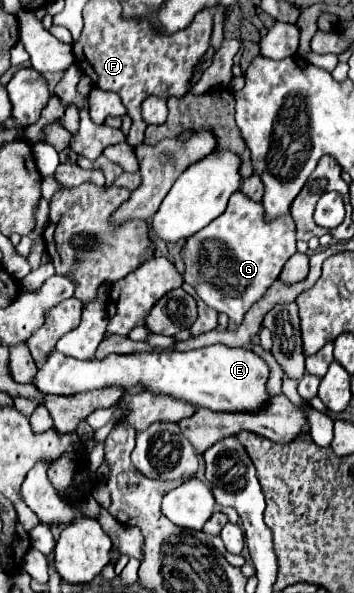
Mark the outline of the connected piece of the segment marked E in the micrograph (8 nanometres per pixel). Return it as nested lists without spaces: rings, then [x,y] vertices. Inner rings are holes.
[[[214,344],[190,352],[164,352],[164,354],[130,354],[108,356],[104,360],[76,360],[52,352],[38,368],[32,384],[42,394],[72,396],[96,388],[130,388],[138,382],[154,394],[168,394],[172,398],[210,408],[214,412],[260,412],[270,404],[272,394],[266,388],[270,378],[268,364],[246,348],[228,348]]]

